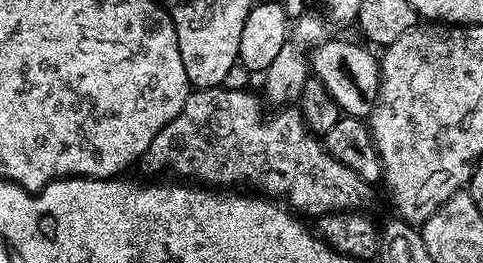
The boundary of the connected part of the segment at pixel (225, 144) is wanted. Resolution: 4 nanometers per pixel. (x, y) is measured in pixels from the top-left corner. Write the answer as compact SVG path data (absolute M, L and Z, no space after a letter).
M223 84L193 89L186 104L182 104L182 112L178 112L178 116L174 116L174 120L150 140L150 148L142 159L143 165L152 170L173 170L180 177L177 179L209 188L247 188L257 195L279 200L297 215L313 214L316 220L323 214L360 212L368 208L364 206L372 202L373 183L346 164L334 160L323 141L308 131L299 109L276 108L267 118L260 111L261 99L256 99L252 93L251 89L231 91Z

